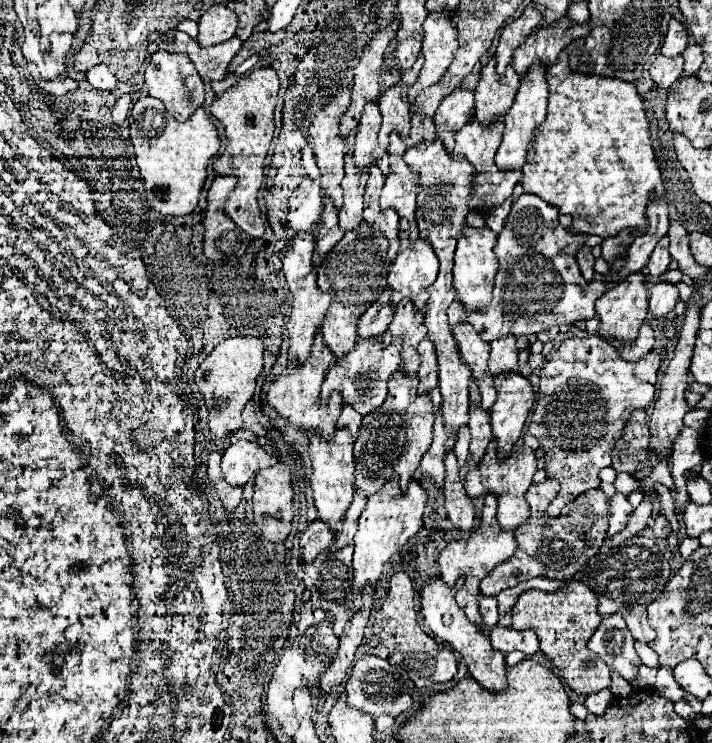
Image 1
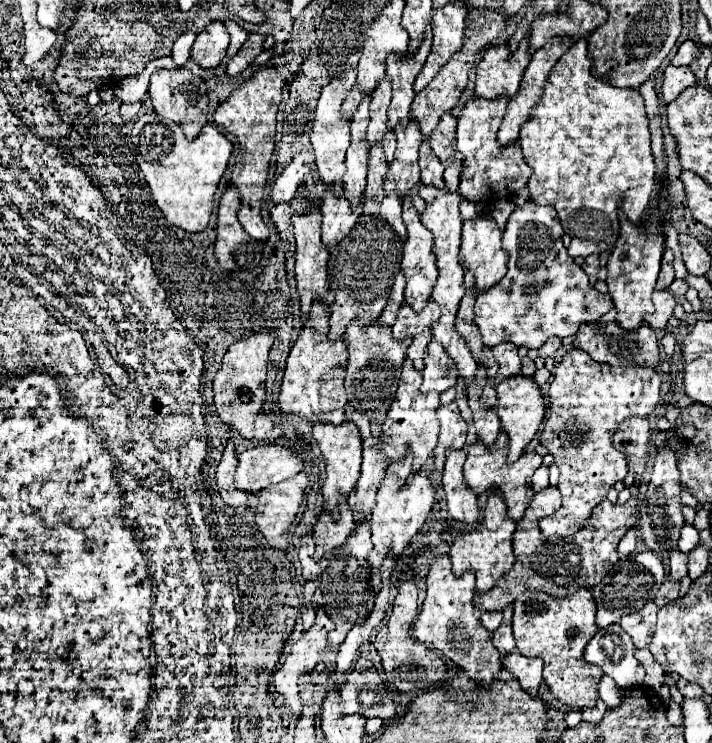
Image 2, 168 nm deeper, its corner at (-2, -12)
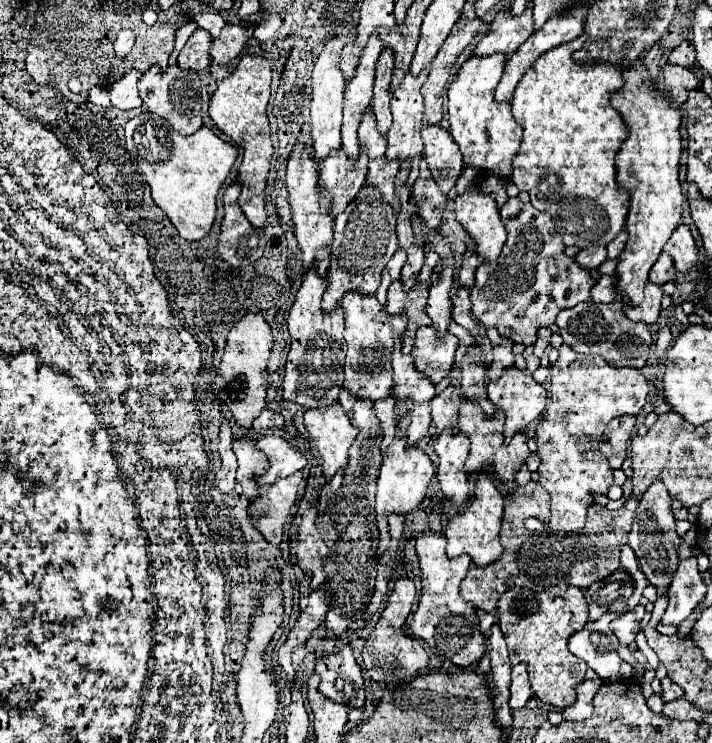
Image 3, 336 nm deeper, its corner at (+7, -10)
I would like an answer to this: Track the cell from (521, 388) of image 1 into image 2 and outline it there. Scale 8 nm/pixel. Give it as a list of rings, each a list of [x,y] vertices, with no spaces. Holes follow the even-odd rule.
[[[512,376],[502,380],[498,386],[498,406],[496,406],[496,414],[500,416],[502,428],[506,430],[508,438],[510,438],[510,452],[508,452],[508,464],[516,462],[522,454],[524,448],[532,442],[532,438],[536,436],[542,420],[544,420],[544,396],[540,392],[540,386],[526,376]]]

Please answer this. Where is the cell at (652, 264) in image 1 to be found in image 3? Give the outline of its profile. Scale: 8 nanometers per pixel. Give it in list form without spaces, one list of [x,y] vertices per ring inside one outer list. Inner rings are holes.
[[[661,252],[659,260],[653,264],[653,268],[649,272],[649,282],[661,286],[661,284],[665,284],[669,280],[675,280],[675,266],[673,266],[671,258],[665,252]]]

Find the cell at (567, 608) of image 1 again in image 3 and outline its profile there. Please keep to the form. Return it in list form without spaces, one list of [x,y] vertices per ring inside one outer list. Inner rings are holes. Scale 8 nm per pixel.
[[[569,586],[563,598],[553,598],[527,588],[511,588],[503,598],[499,598],[497,610],[499,626],[509,646],[511,664],[525,662],[529,666],[533,694],[555,708],[573,706],[577,700],[575,686],[585,680],[587,664],[569,652],[567,640],[587,624],[587,602],[583,590]]]

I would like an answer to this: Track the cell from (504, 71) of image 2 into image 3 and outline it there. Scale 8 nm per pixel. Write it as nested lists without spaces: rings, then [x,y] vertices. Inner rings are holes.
[[[531,2],[521,16],[511,16],[509,12],[499,12],[487,32],[487,36],[477,44],[473,56],[489,56],[489,54],[507,54],[513,56],[515,50],[533,34],[533,18],[531,18]]]

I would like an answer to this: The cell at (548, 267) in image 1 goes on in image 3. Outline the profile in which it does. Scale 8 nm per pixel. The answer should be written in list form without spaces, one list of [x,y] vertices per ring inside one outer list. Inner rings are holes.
[[[521,192],[515,198],[509,198],[505,206],[499,210],[503,226],[507,230],[507,242],[503,246],[501,256],[495,262],[483,262],[477,268],[475,274],[475,286],[471,290],[471,302],[473,302],[473,318],[485,326],[485,328],[497,328],[501,336],[523,342],[525,346],[533,344],[537,338],[537,330],[543,326],[551,326],[555,322],[555,316],[565,310],[573,308],[579,302],[589,302],[589,290],[591,280],[589,274],[575,262],[575,258],[569,258],[565,254],[565,246],[559,240],[559,234],[553,230],[551,216],[535,210],[529,202],[529,194]]]

